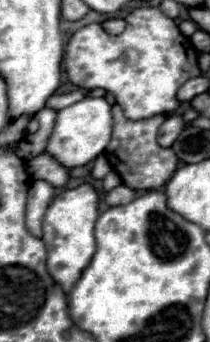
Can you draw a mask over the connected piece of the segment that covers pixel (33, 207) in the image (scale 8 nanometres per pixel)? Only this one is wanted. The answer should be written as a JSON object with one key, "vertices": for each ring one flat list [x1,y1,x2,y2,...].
{"vertices":[[32,180,26,206,26,226,34,236,42,236,42,220,54,200,54,186,46,180]]}

